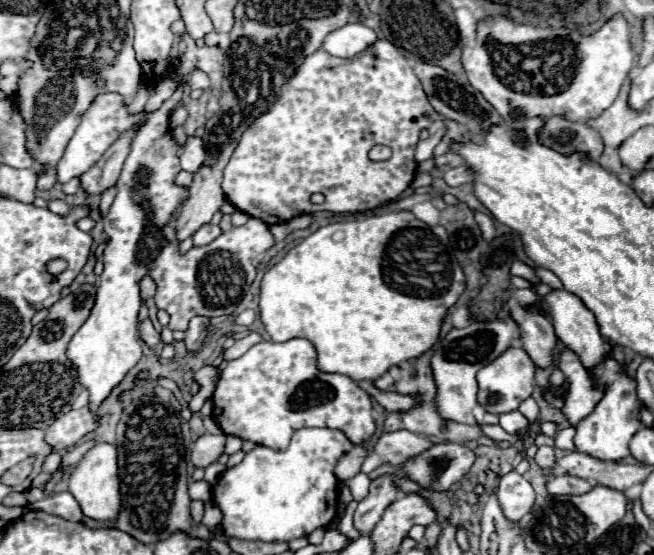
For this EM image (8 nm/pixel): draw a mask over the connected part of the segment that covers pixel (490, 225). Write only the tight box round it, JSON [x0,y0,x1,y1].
[474,211,494,241]

